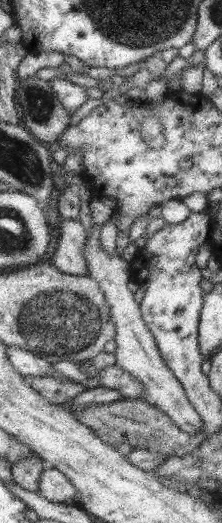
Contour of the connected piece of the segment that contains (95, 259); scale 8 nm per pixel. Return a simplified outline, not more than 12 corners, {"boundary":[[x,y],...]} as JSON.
{"boundary":[[90,198],[87,275],[115,324],[114,365],[182,432],[204,433],[126,287],[128,258],[104,252],[115,199]]}

